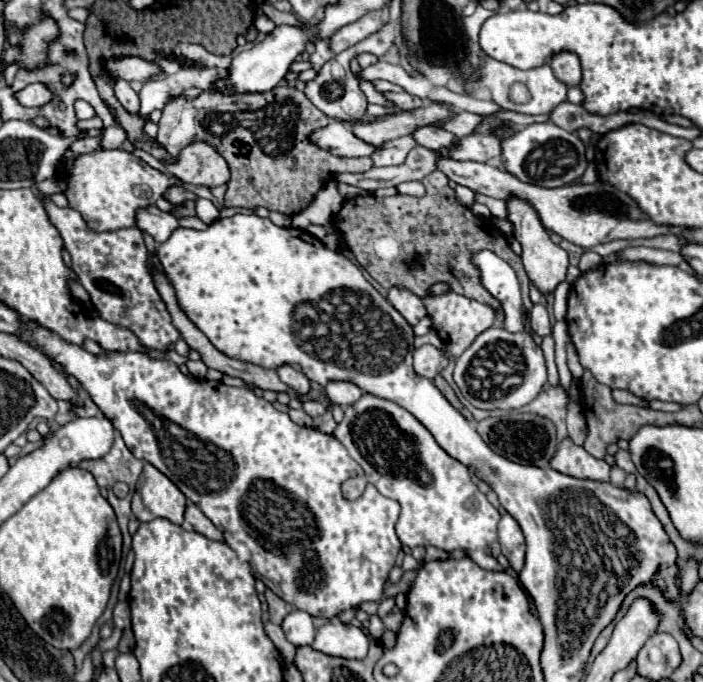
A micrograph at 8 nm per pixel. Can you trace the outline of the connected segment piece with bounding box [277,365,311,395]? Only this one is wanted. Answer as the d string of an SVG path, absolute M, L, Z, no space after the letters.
M291 365L279 367L279 369L277 369L277 375L283 379L283 383L287 383L289 387L295 387L295 391L299 391L301 395L307 395L309 389L311 389L309 379L307 379L303 373L295 371Z

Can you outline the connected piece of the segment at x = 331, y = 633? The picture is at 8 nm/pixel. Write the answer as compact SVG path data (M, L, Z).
M331 619L329 623L321 625L317 629L315 641L311 643L315 651L321 651L325 655L343 657L343 659L363 659L367 655L369 639L367 635L353 625L345 625L337 619Z

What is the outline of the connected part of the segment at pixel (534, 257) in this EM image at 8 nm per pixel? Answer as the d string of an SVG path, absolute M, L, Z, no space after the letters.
M511 195L505 199L505 203L507 203L507 221L511 221L511 225L513 225L513 237L523 247L523 265L525 265L529 279L537 285L537 289L541 293L553 291L557 287L557 283L565 281L565 273L567 273L567 265L569 265L567 253L551 241L551 237L549 237L547 229L543 227L535 207L529 201Z

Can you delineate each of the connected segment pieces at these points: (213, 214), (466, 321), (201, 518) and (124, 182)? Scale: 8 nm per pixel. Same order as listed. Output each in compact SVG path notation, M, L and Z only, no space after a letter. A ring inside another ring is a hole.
M197 199L197 217L203 221L203 223L213 223L215 219L219 219L219 209L207 201L207 199Z
M457 293L425 297L423 301L425 301L425 307L429 311L433 329L437 331L437 335L441 337L445 349L453 357L459 357L475 341L477 335L481 335L485 329L493 327L493 323L495 323L495 311L491 307L479 307L478 301L457 295Z
M189 503L185 509L185 525L213 541L223 541L223 533L201 513L201 509L195 503Z
M93 151L81 155L67 175L69 189L65 191L69 205L83 215L93 231L115 231L123 227L135 227L135 211L139 207L155 205L163 197L165 189L175 183L173 177L147 165L143 159L129 151Z

